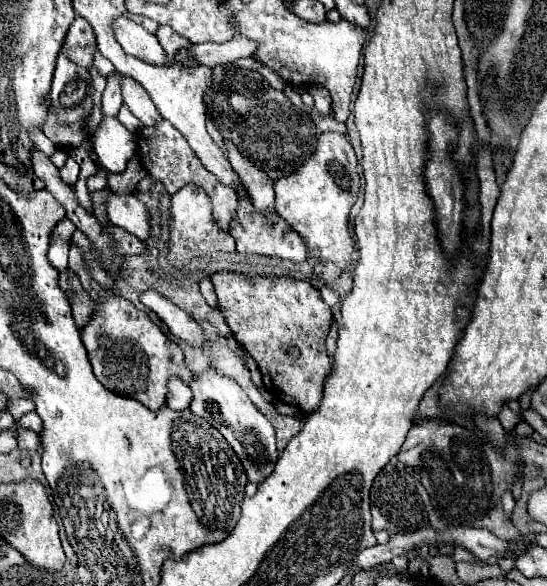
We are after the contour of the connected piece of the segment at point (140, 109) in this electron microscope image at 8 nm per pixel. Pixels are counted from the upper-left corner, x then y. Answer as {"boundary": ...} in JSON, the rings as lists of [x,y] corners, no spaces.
{"boundary":[[[120,76],[118,78],[120,82],[120,88],[122,88],[122,98],[124,98],[124,104],[128,106],[128,110],[144,124],[144,126],[156,126],[162,116],[158,114],[158,110],[154,108],[148,92],[134,80],[126,78],[126,76]]]}

